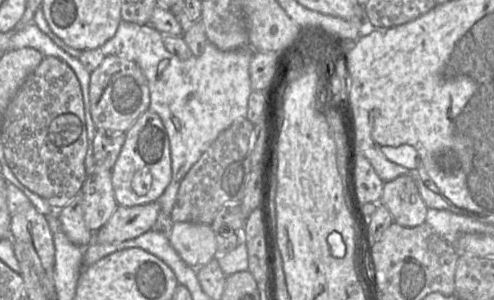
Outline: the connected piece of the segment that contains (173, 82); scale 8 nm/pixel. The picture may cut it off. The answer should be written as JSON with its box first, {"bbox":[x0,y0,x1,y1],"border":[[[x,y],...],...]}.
{"bbox":[100,20,254,233],"border":[[[122,20],[114,37],[100,49],[105,56],[120,56],[135,62],[140,67],[147,79],[150,92],[149,110],[160,117],[168,135],[172,178],[164,193],[156,200],[159,204],[159,214],[151,229],[160,233],[168,233],[173,224],[171,211],[183,178],[222,131],[227,129],[236,119],[247,117],[248,98],[252,92],[249,65],[254,50],[252,47],[248,47],[221,51],[208,41],[200,56],[192,55],[188,60],[180,60],[165,48],[162,37],[163,34],[151,24],[139,25]]]}

